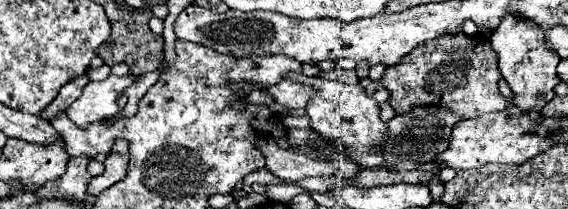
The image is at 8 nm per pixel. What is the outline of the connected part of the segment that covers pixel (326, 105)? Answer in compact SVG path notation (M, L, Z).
M291 72L285 76L285 80L301 82L315 88L315 96L311 96L305 114L309 116L311 126L317 132L321 132L325 138L339 138L349 148L351 160L355 160L363 168L381 168L383 154L379 146L383 144L387 124L379 118L379 104L365 94L361 84L345 84L319 76L305 76L301 72Z

